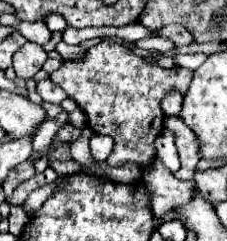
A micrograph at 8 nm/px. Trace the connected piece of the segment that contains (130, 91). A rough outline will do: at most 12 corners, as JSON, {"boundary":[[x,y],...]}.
{"boundary":[[111,38],[51,74],[115,140],[109,166],[149,166],[193,72],[163,70]]}

